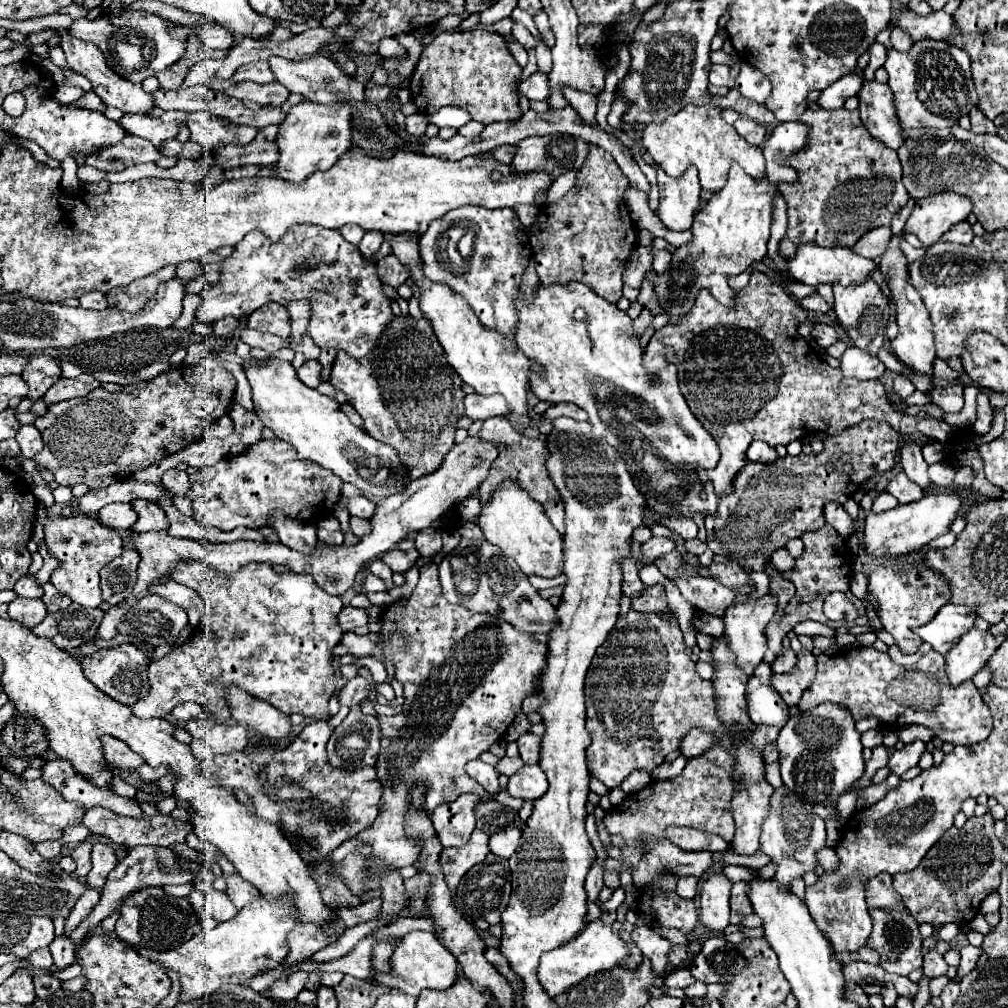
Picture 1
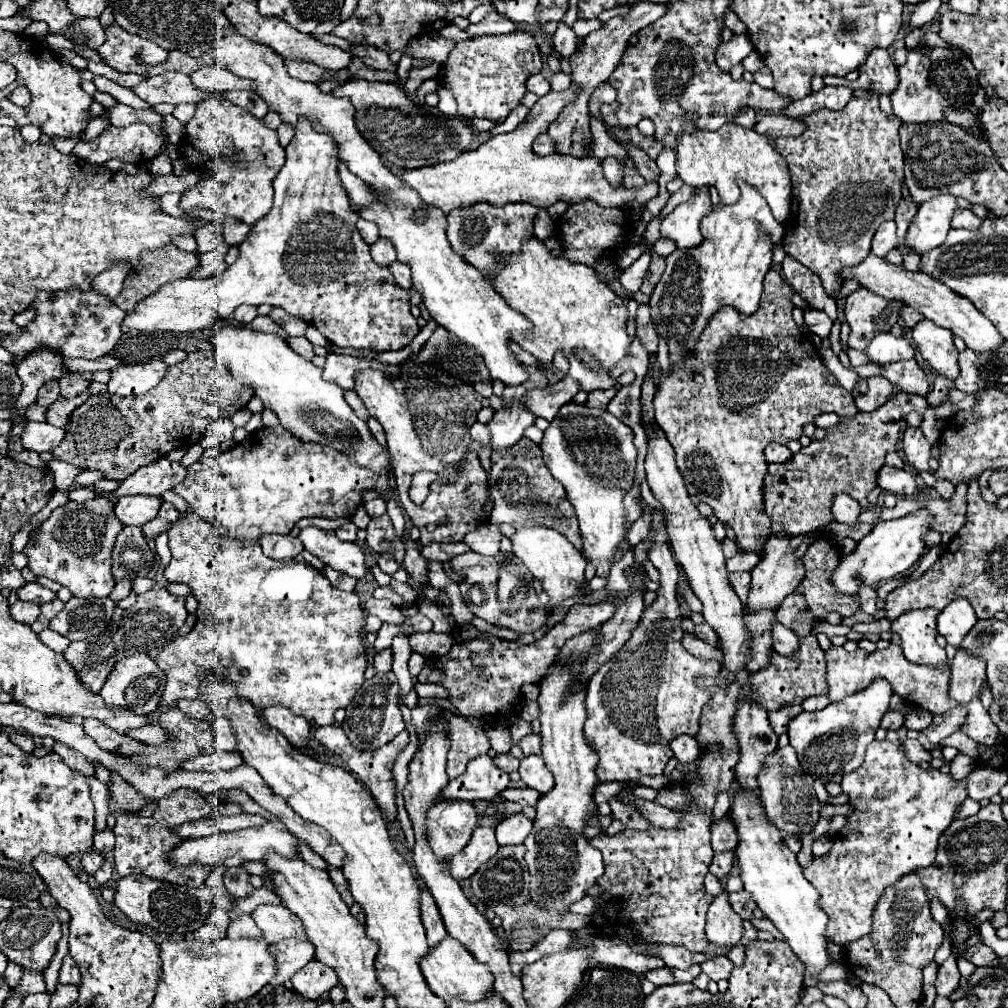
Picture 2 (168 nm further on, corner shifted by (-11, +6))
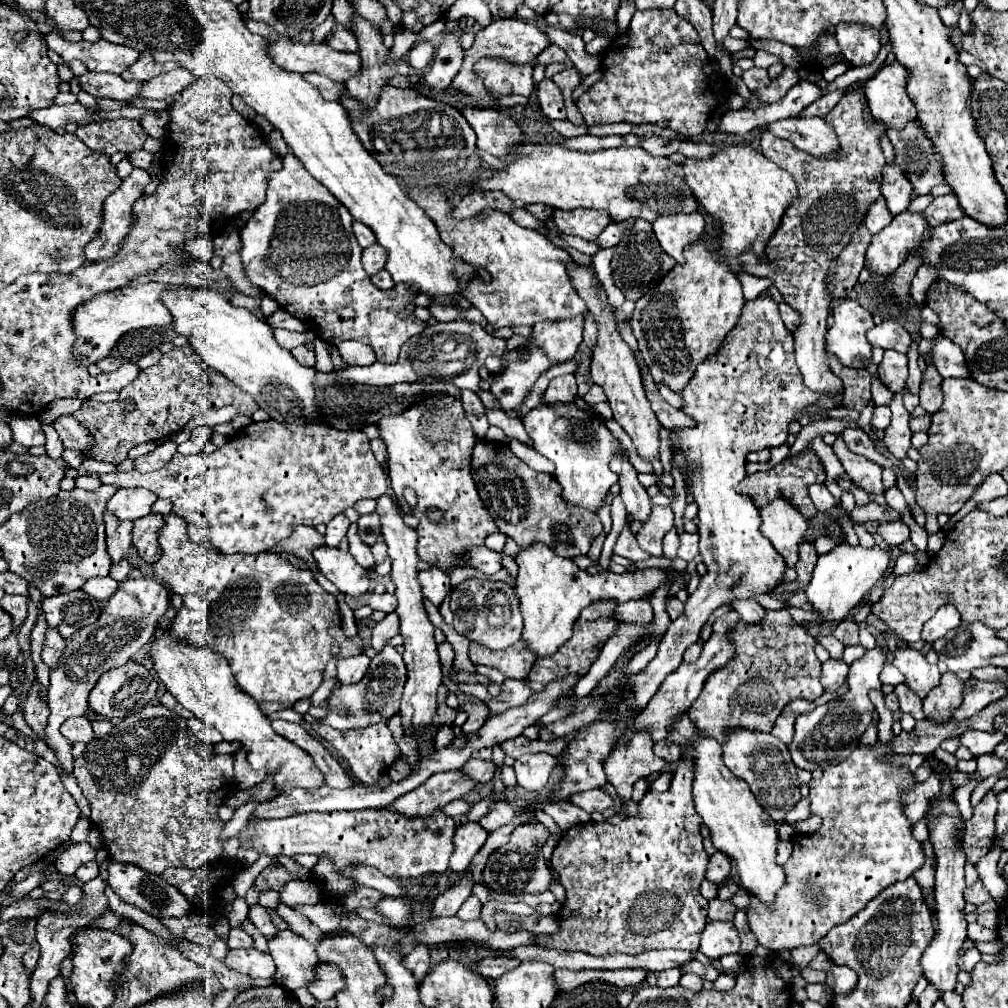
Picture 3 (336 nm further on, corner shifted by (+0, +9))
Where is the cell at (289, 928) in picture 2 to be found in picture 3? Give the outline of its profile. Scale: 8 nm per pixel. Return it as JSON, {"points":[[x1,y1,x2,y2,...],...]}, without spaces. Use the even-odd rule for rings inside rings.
{"points":[[278,930,274,938,268,938,268,952,278,966,274,982,288,990,306,986,314,978,314,966,320,964,314,946,292,930]]}

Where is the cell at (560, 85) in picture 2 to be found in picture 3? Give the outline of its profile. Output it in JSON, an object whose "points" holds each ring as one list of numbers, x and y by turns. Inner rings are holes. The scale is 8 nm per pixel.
{"points":[[544,78,544,80,536,86,536,96,538,96,538,102,540,102,542,112,544,112,548,118,560,118,560,120,566,118,562,92,560,92,560,88,558,88,550,78]]}

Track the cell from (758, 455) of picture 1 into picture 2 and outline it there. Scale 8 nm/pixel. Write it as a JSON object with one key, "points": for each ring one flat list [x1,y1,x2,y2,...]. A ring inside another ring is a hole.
{"points":[[769,443,763,453,765,453,767,463,785,463,793,455,785,445,779,445,779,443]]}

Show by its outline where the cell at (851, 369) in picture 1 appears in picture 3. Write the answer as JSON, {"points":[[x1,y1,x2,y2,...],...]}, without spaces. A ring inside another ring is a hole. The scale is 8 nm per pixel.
{"points":[[884,320,880,326,874,326,866,336,872,346,880,346,882,350,896,350,896,352,908,352,912,342,910,334,894,320]]}

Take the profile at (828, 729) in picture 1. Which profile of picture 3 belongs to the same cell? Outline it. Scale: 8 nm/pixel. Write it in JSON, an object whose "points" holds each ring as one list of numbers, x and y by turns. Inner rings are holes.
{"points":[[882,648,868,650,860,660,854,660,848,672,848,692,830,700,824,706,816,706,810,712,804,712,796,718,796,732,794,740,788,746,792,760,798,768,814,772,814,770,824,770,826,766,840,764,848,758,848,754,858,746,862,732,868,728,872,722,874,714,874,704,868,696,870,690,880,690,882,682,878,680,878,674,884,666,884,652]]}

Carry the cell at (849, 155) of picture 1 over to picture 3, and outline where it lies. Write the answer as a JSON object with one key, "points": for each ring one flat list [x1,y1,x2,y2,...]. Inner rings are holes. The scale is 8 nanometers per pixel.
{"points":[[850,88,824,116,826,124,834,128,838,138,838,148,828,156,808,156,806,152,796,150,788,140,780,140,770,132,762,134,762,154,792,174,798,196,786,208,778,230,768,240,766,258,758,260,752,254,740,256,740,262,748,274,770,278,784,296,784,302,800,312,802,324,794,332,796,364,804,376,804,384,810,390,828,394,842,392,842,380,836,378,828,368,824,340,826,318,832,306,832,294,828,288,830,266,864,222,870,204,880,198,882,168,886,164,880,146,880,138,886,130,880,120,874,120,874,126,868,126,864,120,864,108,866,96,862,88]]}

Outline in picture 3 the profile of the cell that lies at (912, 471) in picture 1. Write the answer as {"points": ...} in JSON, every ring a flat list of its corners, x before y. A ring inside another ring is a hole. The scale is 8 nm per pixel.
{"points":[[900,394,894,396,894,400,890,404,890,410,892,410,892,422,884,430,884,444,886,444,886,448,888,448,888,452,892,456,896,456,898,460,904,460,906,458,906,452,910,448,912,430,908,426,910,414,908,414,908,410,902,404]]}

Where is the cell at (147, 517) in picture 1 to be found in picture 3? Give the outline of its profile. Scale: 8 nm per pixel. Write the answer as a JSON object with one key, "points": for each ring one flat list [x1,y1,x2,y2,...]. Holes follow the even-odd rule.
{"points":[[150,512,144,518,138,518,134,522,134,530,132,530,132,544,136,546,138,554,142,560,146,562,156,562,162,556,162,550,156,542,156,532,162,526,162,514,154,514]]}

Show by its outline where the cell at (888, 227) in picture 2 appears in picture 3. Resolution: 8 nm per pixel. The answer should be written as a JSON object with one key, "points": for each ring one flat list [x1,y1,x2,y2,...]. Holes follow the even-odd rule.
{"points":[[884,198,876,200,870,208,868,208,868,214,866,214,866,220,864,220,864,226,868,228,870,234,878,234,882,228,886,228,888,224,892,222,892,216,886,208,886,202]]}

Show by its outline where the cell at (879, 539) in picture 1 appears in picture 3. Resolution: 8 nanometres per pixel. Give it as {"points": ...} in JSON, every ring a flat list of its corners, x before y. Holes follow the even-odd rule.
{"points":[[848,542,838,544,832,552,822,554,816,562,812,580,806,588,808,602,814,606,816,612,820,612,826,620,844,620,848,612,866,598,870,588,882,580,882,576,888,570,888,562,892,556,892,548,882,548,874,544,872,548,866,546,850,546]]}

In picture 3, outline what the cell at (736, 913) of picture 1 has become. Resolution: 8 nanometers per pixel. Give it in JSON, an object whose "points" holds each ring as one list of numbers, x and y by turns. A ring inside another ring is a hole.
{"points":[[712,898,710,900,710,908,708,908,708,918,710,920,734,920,736,910,738,908,732,904,732,900]]}

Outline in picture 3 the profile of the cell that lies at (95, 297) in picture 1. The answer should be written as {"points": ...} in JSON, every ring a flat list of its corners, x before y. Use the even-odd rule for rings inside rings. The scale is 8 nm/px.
{"points":[[134,168,130,176,122,180,122,186,112,192,104,202,104,224,100,226,98,238,86,246,86,260,106,260,120,252,120,244,128,238,132,230,134,216,132,216,132,202,136,202,144,186,150,182,150,174,142,168]]}

